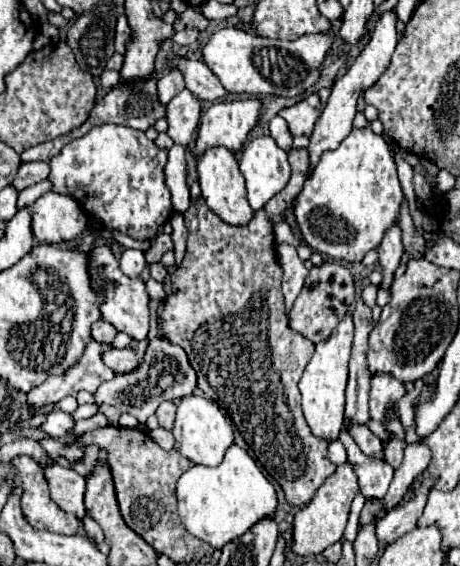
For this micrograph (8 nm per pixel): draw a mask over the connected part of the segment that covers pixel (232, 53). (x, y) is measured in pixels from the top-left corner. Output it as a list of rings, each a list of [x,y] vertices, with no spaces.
[[[239,28],[215,32],[203,48],[205,64],[233,94],[271,94],[295,98],[309,94],[321,76],[321,66],[329,58],[333,38],[329,34],[305,34],[297,40],[273,40],[249,34]]]

